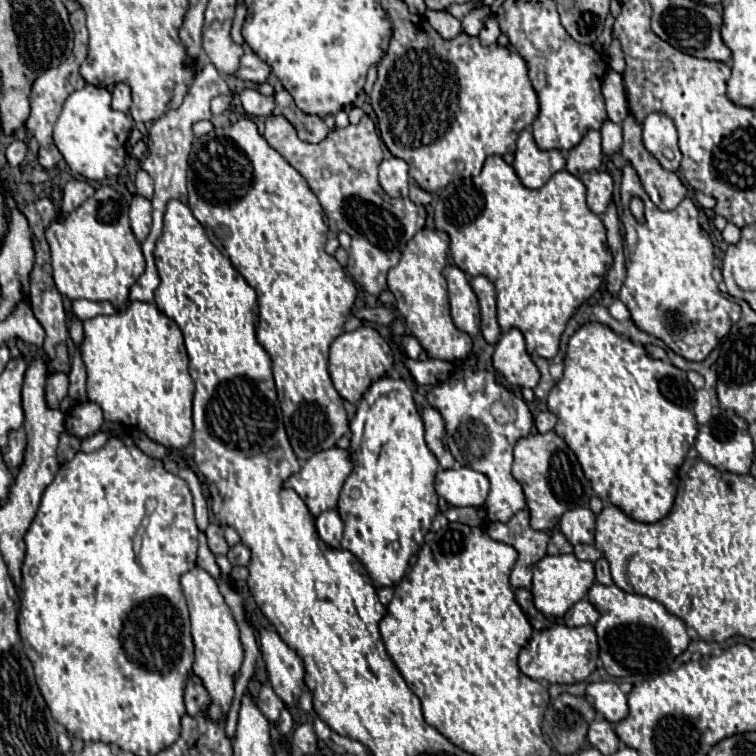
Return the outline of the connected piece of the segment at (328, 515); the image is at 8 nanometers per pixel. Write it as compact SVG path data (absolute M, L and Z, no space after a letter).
M327 510L315 518L315 530L329 548L341 548L343 522L335 510Z

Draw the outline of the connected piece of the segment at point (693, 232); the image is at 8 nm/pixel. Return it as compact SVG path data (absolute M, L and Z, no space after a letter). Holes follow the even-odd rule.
M631 164L623 168L623 182L621 182L621 202L623 202L623 216L621 222L625 226L623 250L625 250L625 280L619 290L621 302L629 308L633 324L663 340L675 354L683 356L685 360L701 362L709 356L709 352L719 344L719 340L731 330L731 326L739 320L741 308L729 298L721 296L717 282L713 280L713 244L709 234L697 222L697 208L691 198L685 198L675 210L661 212L643 190L637 172ZM633 196L639 196L645 204L645 222L637 222L629 210L629 202Z

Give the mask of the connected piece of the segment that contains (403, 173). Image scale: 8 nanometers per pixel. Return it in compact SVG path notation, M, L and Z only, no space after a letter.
M389 158L379 164L379 184L381 188L393 196L407 196L409 194L409 172L407 172L407 162L399 158Z

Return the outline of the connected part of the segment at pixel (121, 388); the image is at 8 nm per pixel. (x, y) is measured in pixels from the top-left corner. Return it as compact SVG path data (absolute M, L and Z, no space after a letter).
M131 302L127 310L113 316L95 316L83 320L83 342L79 346L85 370L87 370L87 399L103 410L107 422L119 422L123 426L137 426L151 440L181 450L191 442L191 400L193 380L189 376L187 352L181 330L151 302Z

